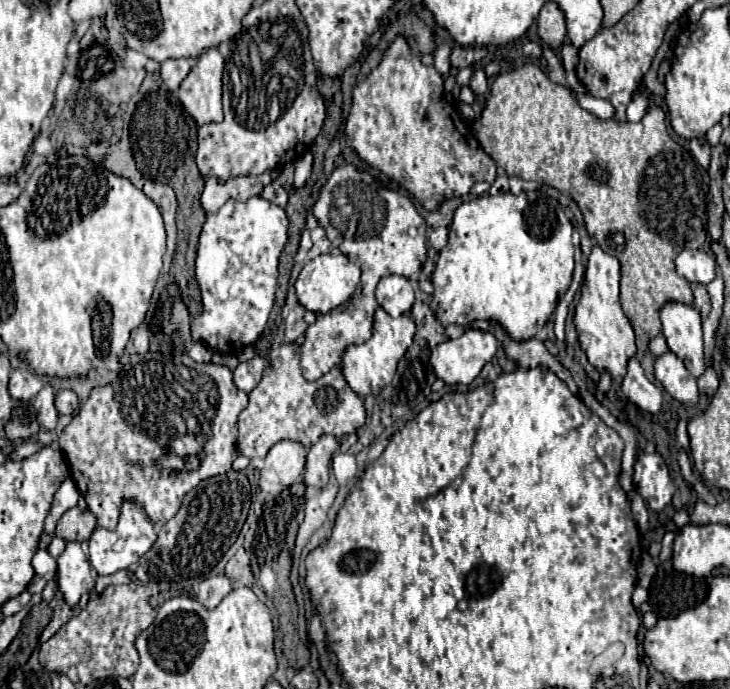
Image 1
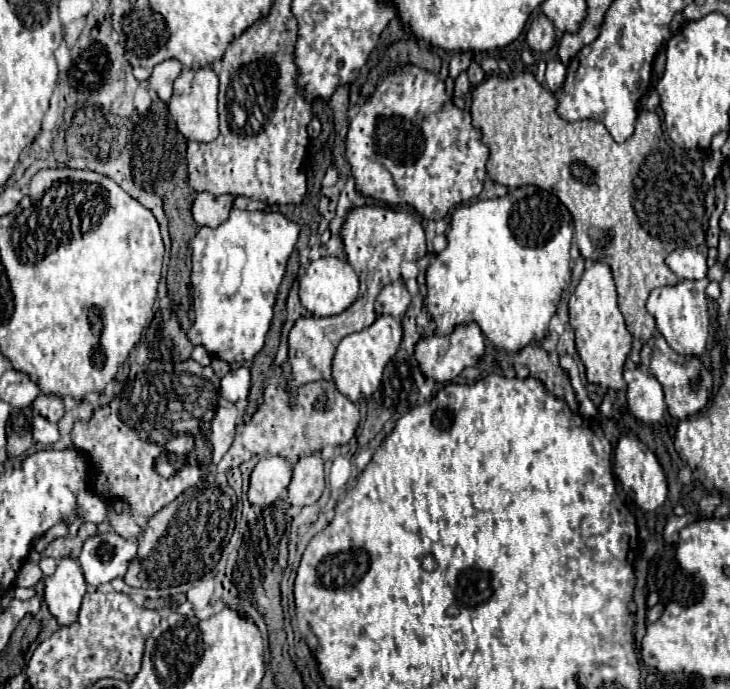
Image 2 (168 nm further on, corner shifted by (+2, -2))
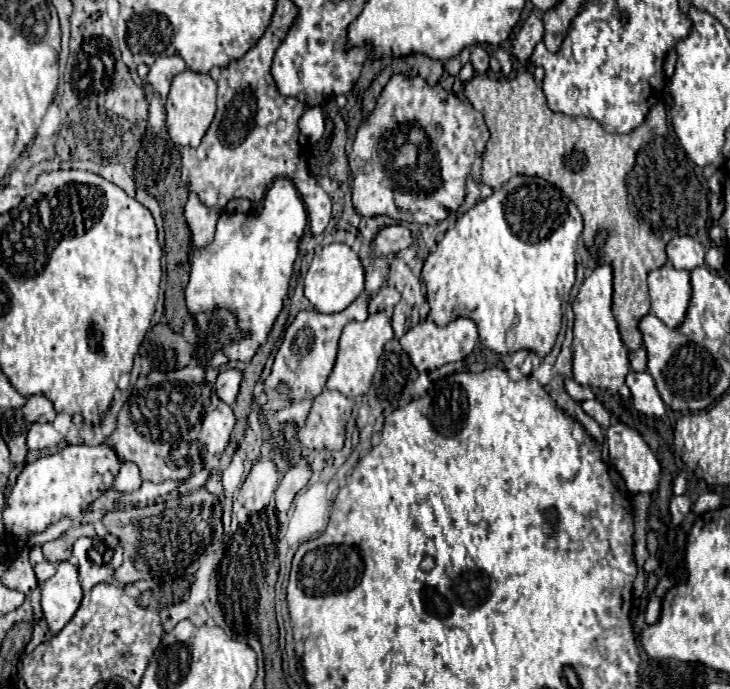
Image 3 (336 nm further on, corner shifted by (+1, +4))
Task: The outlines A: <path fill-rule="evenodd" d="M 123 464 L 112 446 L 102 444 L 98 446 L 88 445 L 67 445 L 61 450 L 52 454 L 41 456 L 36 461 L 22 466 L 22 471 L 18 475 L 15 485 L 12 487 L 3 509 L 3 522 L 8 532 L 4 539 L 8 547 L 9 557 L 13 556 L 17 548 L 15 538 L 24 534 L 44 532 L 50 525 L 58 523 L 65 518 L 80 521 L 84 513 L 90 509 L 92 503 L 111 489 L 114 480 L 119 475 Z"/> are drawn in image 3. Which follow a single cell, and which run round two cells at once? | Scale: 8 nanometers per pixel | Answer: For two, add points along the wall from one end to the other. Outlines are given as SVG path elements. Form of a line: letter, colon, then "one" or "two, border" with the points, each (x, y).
A: one

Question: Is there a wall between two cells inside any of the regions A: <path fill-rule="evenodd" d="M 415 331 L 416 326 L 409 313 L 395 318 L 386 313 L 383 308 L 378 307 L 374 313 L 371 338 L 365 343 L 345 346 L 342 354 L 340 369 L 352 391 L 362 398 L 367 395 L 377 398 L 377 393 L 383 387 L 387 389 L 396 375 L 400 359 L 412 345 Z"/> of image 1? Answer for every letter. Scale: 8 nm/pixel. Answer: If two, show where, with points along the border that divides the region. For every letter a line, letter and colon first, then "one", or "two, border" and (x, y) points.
A: one

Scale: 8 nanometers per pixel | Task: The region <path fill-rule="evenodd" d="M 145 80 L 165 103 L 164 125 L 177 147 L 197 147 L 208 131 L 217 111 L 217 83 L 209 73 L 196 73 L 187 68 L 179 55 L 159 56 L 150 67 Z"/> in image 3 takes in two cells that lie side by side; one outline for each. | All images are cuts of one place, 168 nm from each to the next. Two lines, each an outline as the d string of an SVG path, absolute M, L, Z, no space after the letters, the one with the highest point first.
M179 55L159 56L150 67L145 80L165 102L174 77L186 71L186 68L186 62Z
M186 68L186 71L174 77L164 103L166 109L164 125L172 143L180 149L197 147L217 111L217 83L209 73L196 73Z

